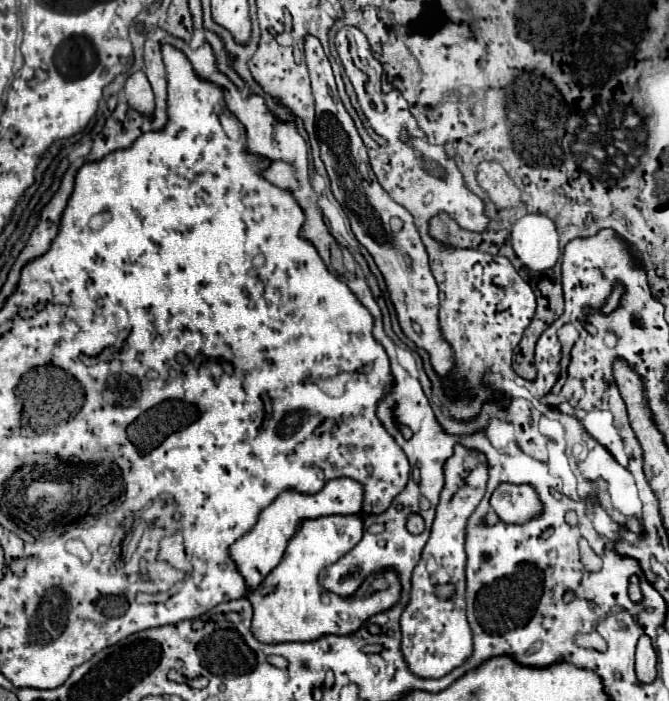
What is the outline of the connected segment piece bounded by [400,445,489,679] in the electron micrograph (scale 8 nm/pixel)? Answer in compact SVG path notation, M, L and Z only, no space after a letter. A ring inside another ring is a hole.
M463 445L445 463L445 489L441 493L437 515L431 527L421 561L413 569L409 605L400 617L401 653L413 675L421 679L439 679L463 665L473 651L471 629L465 617L465 525L485 495L487 463L481 453L469 451Z

